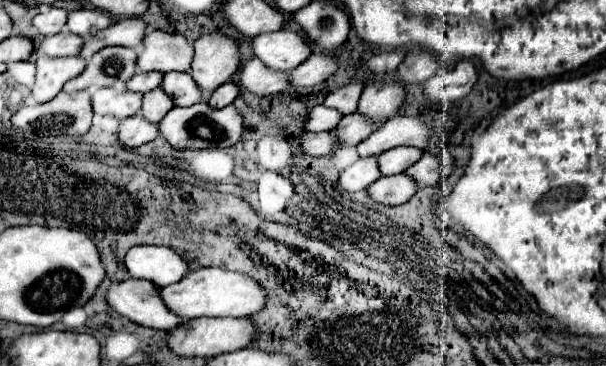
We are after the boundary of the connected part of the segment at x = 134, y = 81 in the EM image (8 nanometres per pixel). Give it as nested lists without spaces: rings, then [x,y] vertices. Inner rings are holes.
[[[153,71],[153,73],[137,73],[133,75],[129,81],[127,81],[127,91],[133,91],[133,93],[147,93],[147,91],[153,91],[155,87],[161,85],[161,73]]]

